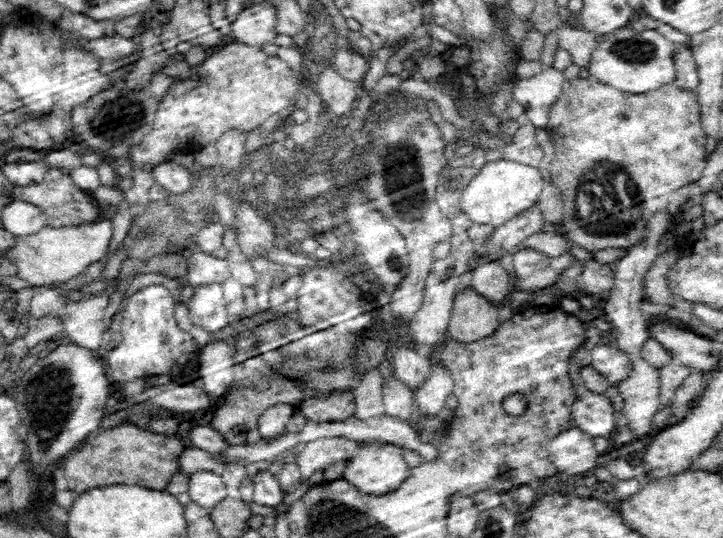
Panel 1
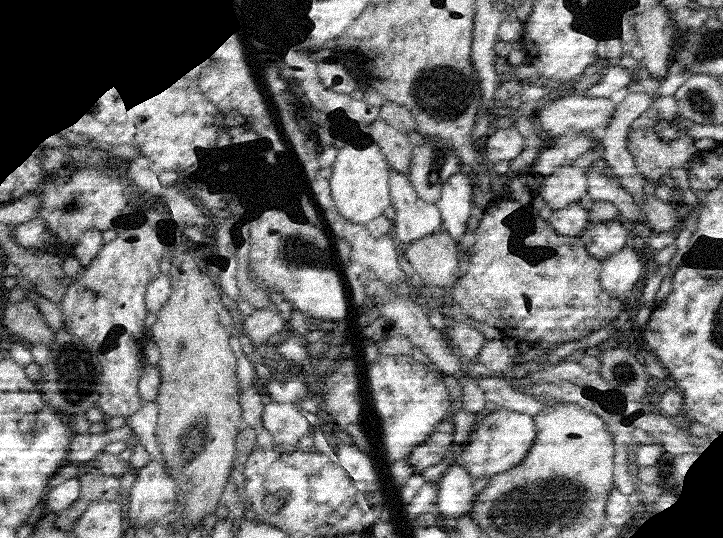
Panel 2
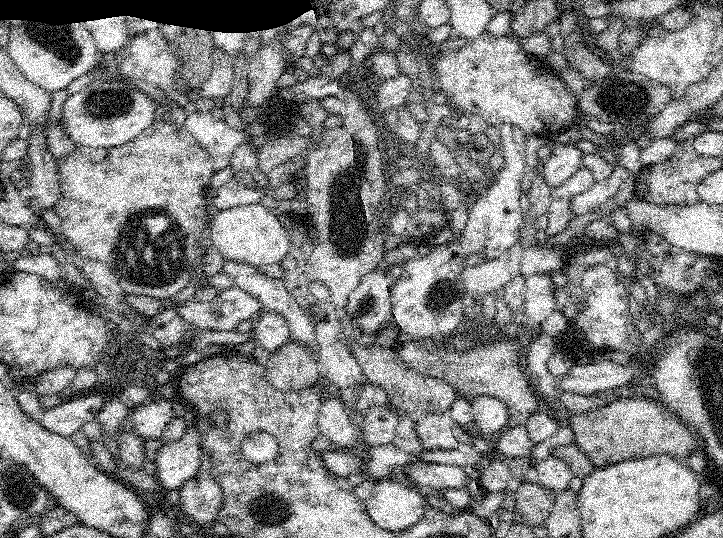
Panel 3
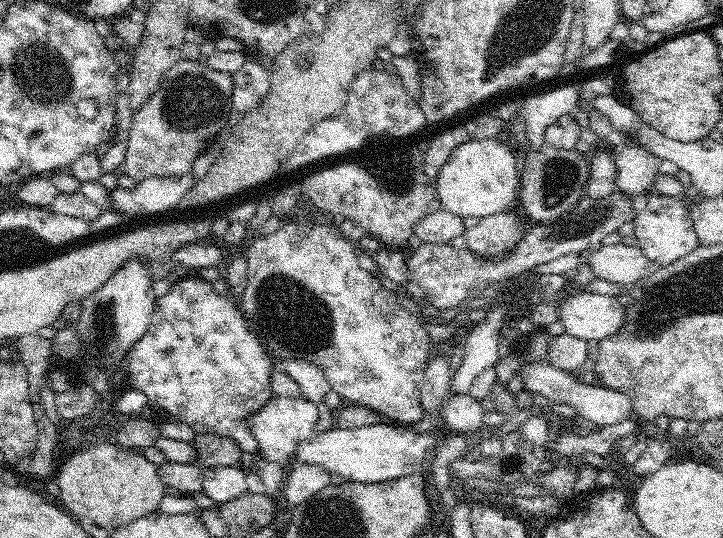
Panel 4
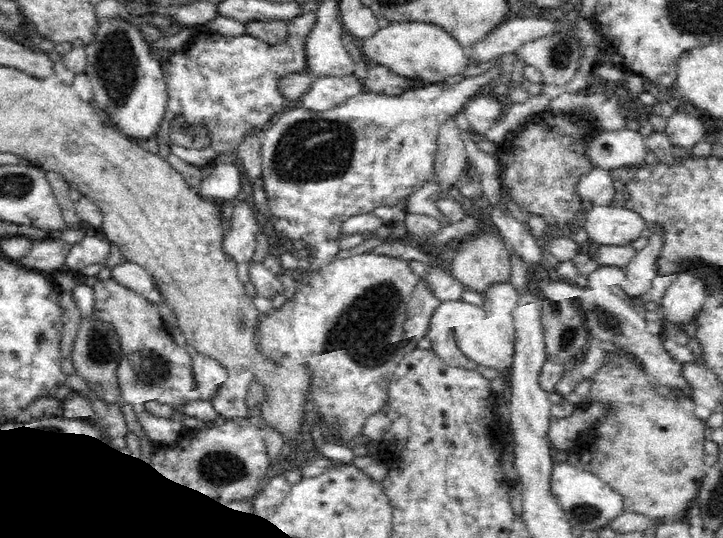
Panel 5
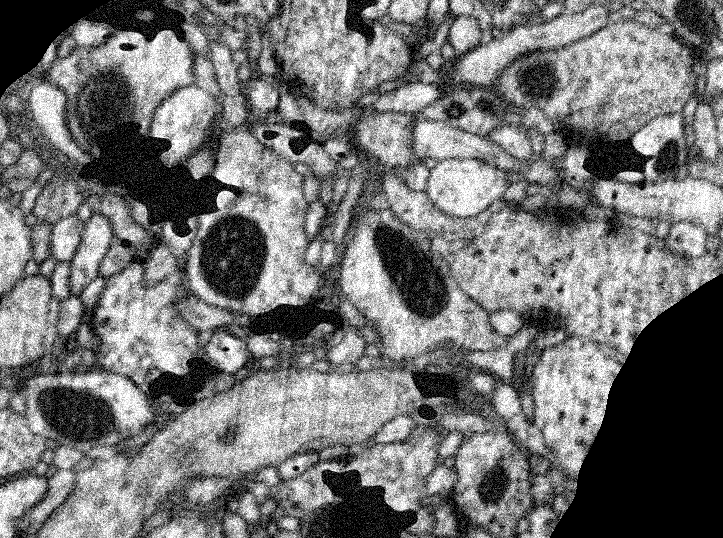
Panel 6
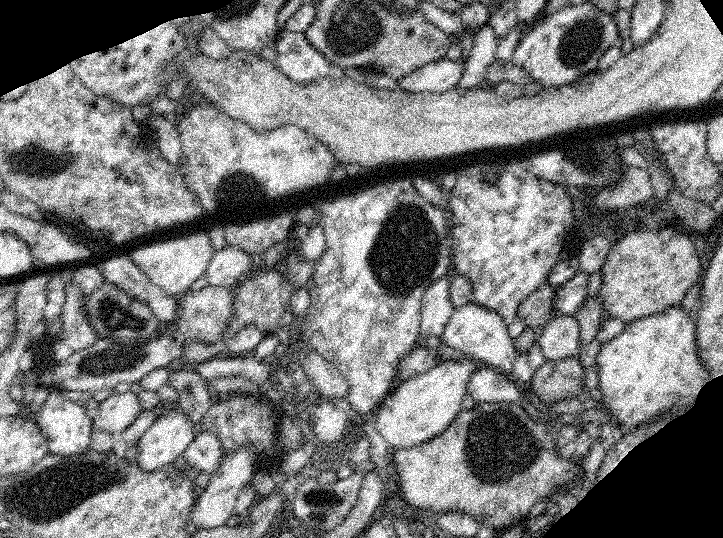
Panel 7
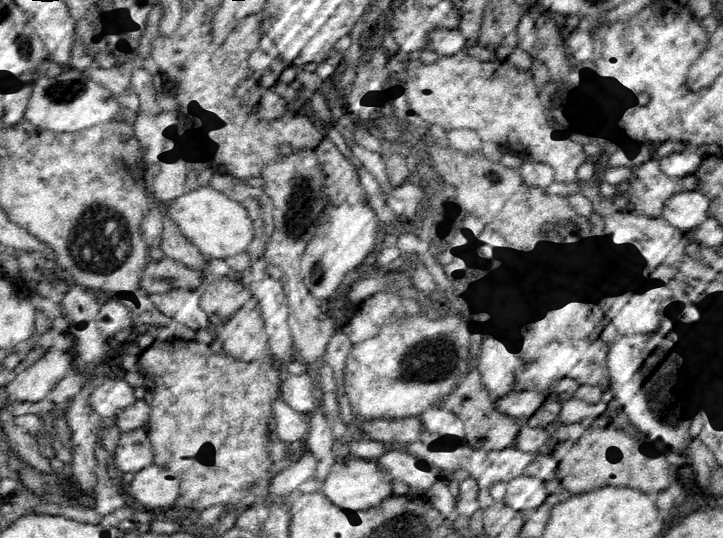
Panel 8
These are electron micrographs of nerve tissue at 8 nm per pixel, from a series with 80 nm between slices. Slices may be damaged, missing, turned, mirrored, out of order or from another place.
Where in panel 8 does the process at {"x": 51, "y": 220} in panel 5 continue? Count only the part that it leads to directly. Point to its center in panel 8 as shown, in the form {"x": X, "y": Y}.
{"x": 686, "y": 210}

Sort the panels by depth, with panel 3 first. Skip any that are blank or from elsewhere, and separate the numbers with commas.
3, 1, 8, 2, 6, 5, 7, 4

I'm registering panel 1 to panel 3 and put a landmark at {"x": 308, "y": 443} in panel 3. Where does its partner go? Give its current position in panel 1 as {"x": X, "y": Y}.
{"x": 466, "y": 405}

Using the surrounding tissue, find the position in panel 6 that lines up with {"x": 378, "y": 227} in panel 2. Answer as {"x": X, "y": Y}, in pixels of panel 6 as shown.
{"x": 424, "y": 173}

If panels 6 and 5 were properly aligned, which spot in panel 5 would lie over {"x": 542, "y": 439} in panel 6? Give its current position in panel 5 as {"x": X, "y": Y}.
{"x": 282, "y": 495}

